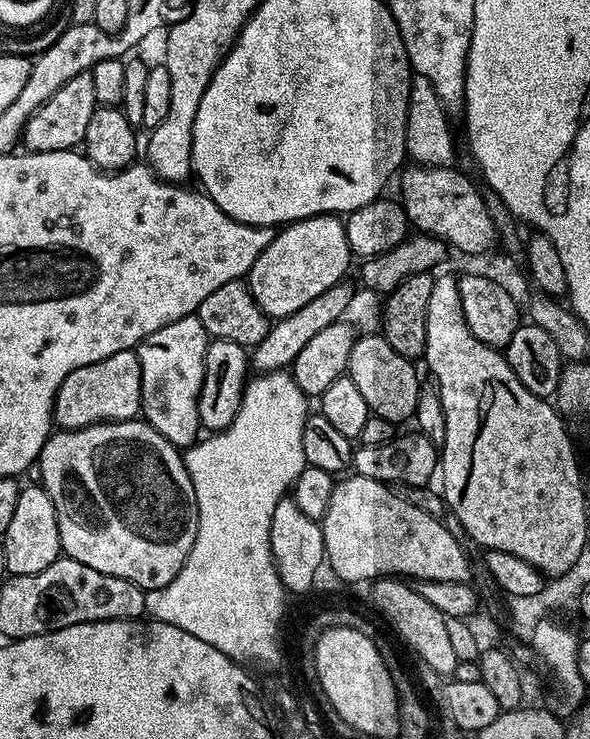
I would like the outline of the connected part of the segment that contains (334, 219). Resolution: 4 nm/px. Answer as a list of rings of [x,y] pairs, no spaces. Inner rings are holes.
[[[336,214],[311,216],[305,220],[293,220],[273,235],[270,246],[266,246],[262,254],[258,254],[258,262],[254,262],[254,266],[249,270],[246,283],[252,291],[254,302],[258,302],[258,306],[267,316],[270,318],[289,316],[294,314],[294,310],[302,310],[306,302],[314,302],[314,298],[326,294],[330,286],[341,283],[347,277],[344,275],[348,272],[348,263],[353,263],[353,260],[346,238],[344,220]]]

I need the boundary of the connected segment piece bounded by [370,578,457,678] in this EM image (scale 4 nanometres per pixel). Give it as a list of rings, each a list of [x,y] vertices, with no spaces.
[[[377,578],[371,581],[372,604],[392,623],[392,628],[420,655],[420,660],[432,672],[443,678],[451,677],[456,665],[456,655],[446,635],[446,617],[422,594],[414,594],[411,583],[400,578]]]

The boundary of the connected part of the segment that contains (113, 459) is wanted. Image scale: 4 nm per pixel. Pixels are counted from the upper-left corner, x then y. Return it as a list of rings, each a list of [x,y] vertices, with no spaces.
[[[112,420],[108,424],[53,431],[40,451],[39,468],[39,483],[50,494],[54,514],[58,514],[63,555],[90,566],[90,570],[125,579],[145,590],[164,588],[182,570],[198,530],[194,486],[181,449],[166,442],[147,420]]]

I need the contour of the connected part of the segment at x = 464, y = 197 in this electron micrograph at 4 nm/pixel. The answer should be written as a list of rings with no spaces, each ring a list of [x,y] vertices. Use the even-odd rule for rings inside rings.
[[[452,166],[411,167],[405,167],[399,173],[398,181],[400,180],[401,198],[399,197],[399,199],[402,201],[404,214],[408,217],[409,225],[413,229],[419,230],[423,235],[435,237],[447,245],[449,249],[457,248],[458,251],[465,252],[468,256],[480,256],[483,252],[490,251],[495,244],[497,247],[496,227],[486,210],[486,202],[484,201],[481,189],[478,190],[472,185],[470,177],[463,176],[462,173],[448,168]]]

